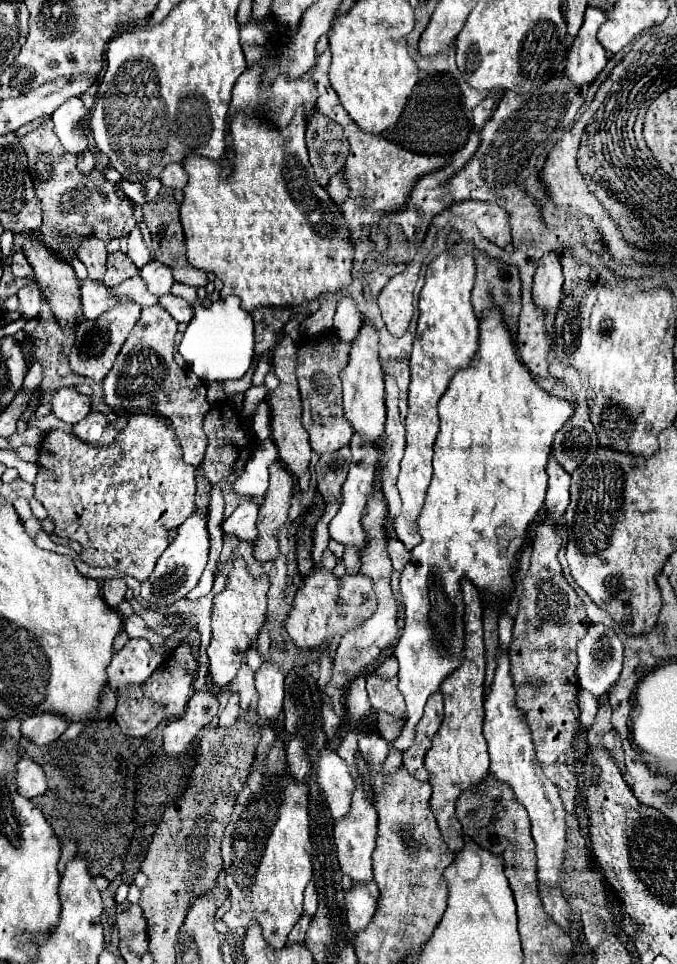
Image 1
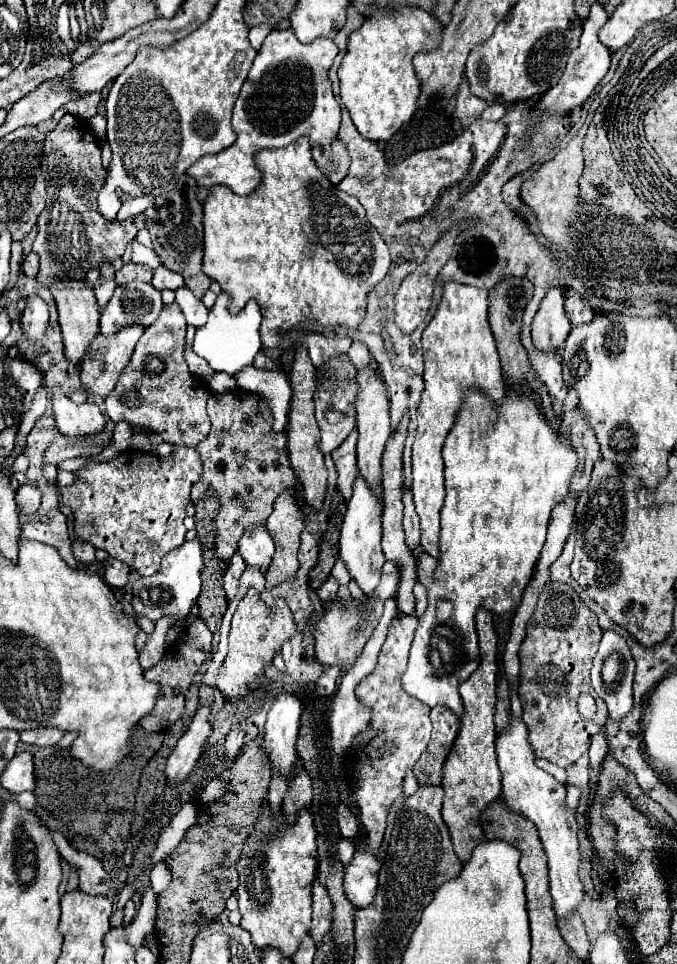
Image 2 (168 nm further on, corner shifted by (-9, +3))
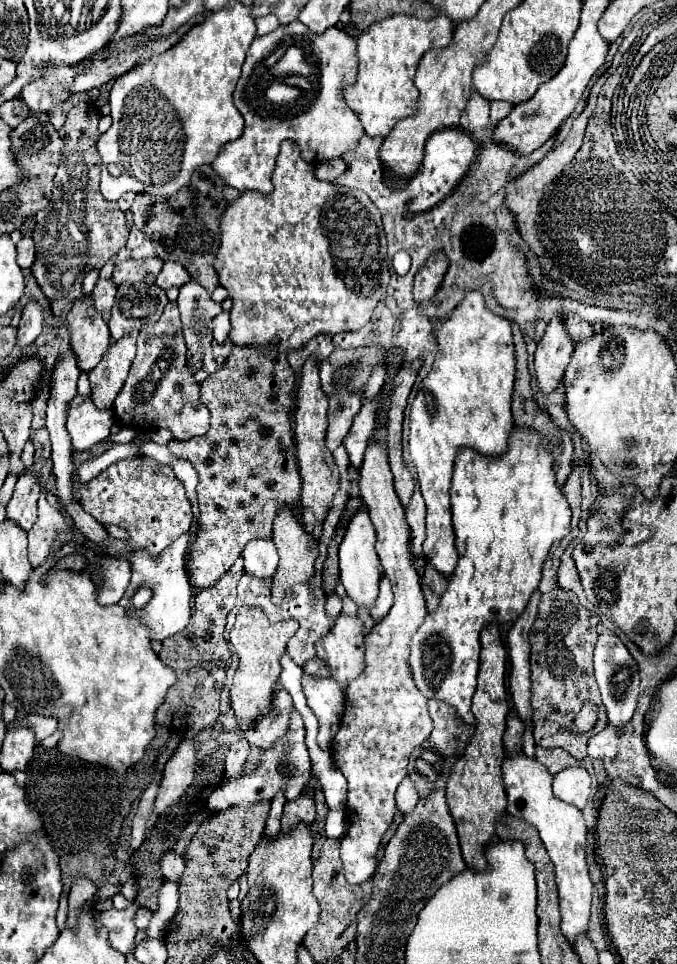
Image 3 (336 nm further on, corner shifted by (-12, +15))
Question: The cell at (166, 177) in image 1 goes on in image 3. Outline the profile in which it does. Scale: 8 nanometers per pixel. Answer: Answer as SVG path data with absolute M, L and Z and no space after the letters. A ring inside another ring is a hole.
M293 20L291 24L279 26L271 34L255 36L247 50L243 74L233 94L235 106L245 118L245 130L241 138L223 146L223 152L219 152L217 160L213 162L215 172L219 172L219 176L223 176L229 186L237 188L239 192L255 190L261 194L271 194L271 174L275 168L279 144L283 140L293 140L301 150L301 158L309 164L321 164L349 154L365 134L363 126L359 124L359 118L355 116L355 112L351 112L351 108L347 108L343 100L343 86L345 82L353 84L355 74L357 42L341 28L327 28L323 34L315 34L299 20ZM289 46L299 46L307 52L307 64L311 68L311 86L293 102L271 104L265 100L265 88L273 84L275 76L273 70L267 66L275 66Z

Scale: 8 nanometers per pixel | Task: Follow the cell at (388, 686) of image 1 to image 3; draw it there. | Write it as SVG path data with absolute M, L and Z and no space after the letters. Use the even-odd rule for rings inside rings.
M371 444L367 448L359 476L361 498L377 532L375 550L383 564L385 576L391 580L395 604L391 606L389 614L365 636L367 666L363 674L349 684L341 728L331 744L333 758L349 782L345 808L349 830L341 838L341 860L349 884L361 884L373 876L377 868L375 854L379 850L379 842L393 822L397 810L395 790L407 776L411 752L419 744L423 744L433 730L433 722L427 710L427 698L417 690L409 668L411 636L423 624L427 608L419 574L409 554L411 530L405 520L405 508L393 488L387 452L379 444Z

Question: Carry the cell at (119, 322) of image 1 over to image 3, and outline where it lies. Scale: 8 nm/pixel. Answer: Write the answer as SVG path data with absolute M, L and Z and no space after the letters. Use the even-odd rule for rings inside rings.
M131 332L123 340L111 342L107 356L103 356L103 360L89 372L89 382L93 390L91 400L97 408L113 406L135 358L135 340L137 332Z

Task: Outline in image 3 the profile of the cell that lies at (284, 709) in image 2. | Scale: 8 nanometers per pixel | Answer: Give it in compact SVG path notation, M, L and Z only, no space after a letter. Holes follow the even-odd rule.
M297 712L291 714L291 726L285 736L281 736L269 750L261 752L261 764L251 774L245 774L239 780L227 780L217 790L213 790L207 806L211 810L227 810L231 806L251 806L257 802L271 802L277 792L285 792L287 800L295 800L307 790L315 788L315 780L311 776L311 762L305 748L305 726Z

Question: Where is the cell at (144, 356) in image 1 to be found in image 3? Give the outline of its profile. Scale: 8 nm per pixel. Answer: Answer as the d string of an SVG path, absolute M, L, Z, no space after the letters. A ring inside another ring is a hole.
M169 302L161 320L139 332L137 356L131 364L125 386L121 388L113 412L129 428L167 428L175 440L203 436L209 430L209 412L199 400L199 384L187 368L187 348L181 332L177 302Z

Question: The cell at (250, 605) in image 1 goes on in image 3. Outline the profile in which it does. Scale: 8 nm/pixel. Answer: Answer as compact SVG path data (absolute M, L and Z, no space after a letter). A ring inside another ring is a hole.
M241 608L237 614L237 622L229 634L229 644L239 654L239 668L235 672L231 684L231 708L237 720L261 720L265 716L273 716L273 694L281 674L281 656L285 654L285 646L289 638L297 630L295 620L285 620L277 624L269 624L267 616L259 608Z

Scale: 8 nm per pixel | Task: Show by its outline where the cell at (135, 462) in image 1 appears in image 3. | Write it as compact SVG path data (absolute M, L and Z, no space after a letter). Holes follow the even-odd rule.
M127 458L111 464L97 478L79 488L79 502L99 524L115 524L129 532L129 548L147 548L151 556L161 554L193 524L191 502L183 482L171 466L157 464L149 458Z

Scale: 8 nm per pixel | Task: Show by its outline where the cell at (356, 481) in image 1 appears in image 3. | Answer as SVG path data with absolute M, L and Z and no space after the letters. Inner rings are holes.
M361 508L355 514L355 518L349 522L347 534L339 546L339 568L341 568L341 584L345 586L347 596L357 604L357 608L371 610L379 594L379 582L383 576L383 568L379 564L379 558L375 556L375 528L365 508Z

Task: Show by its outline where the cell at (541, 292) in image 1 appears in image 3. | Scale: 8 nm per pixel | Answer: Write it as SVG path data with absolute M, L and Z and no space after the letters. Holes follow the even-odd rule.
M557 316L547 326L547 332L535 352L535 378L543 394L551 394L559 388L559 384L563 382L565 368L571 362L571 354L573 344L567 336L563 320Z

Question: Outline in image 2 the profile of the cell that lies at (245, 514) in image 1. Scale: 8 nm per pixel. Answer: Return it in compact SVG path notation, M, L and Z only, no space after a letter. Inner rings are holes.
M266 526L246 528L238 542L238 550L244 556L246 564L260 566L264 572L272 560L272 554L274 554L274 542L272 542L268 528Z

